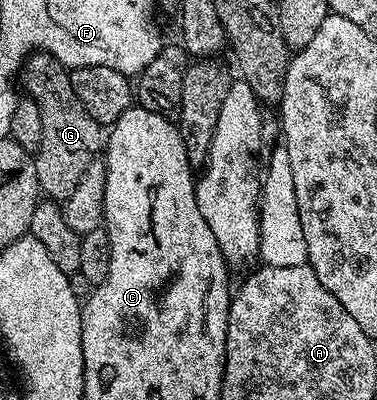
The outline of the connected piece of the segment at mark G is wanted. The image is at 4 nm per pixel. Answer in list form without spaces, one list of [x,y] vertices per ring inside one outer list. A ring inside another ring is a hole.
[[[38,52],[25,59],[19,75],[20,85],[37,101],[41,109],[41,147],[35,150],[33,163],[40,193],[49,200],[64,200],[75,192],[87,164],[103,150],[103,128],[83,108],[71,88],[67,68],[55,56]]]

